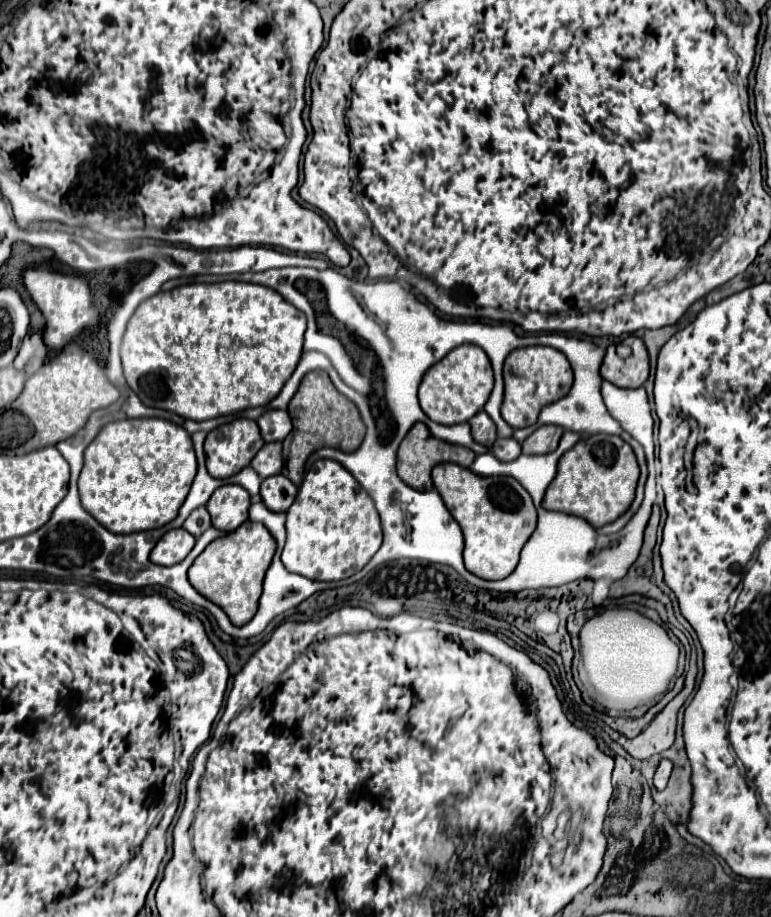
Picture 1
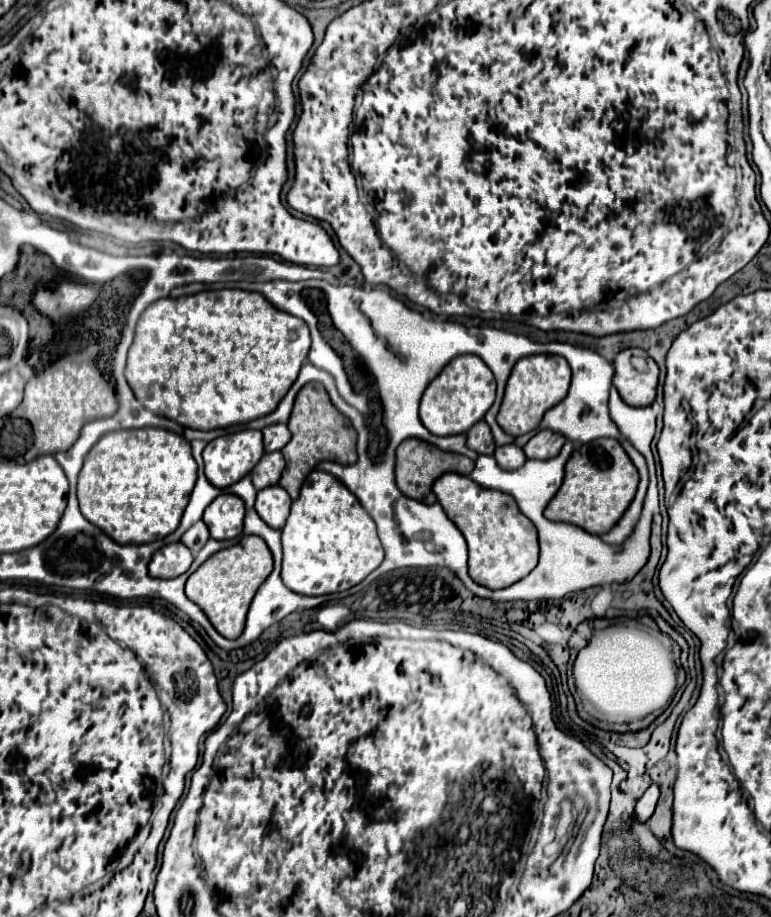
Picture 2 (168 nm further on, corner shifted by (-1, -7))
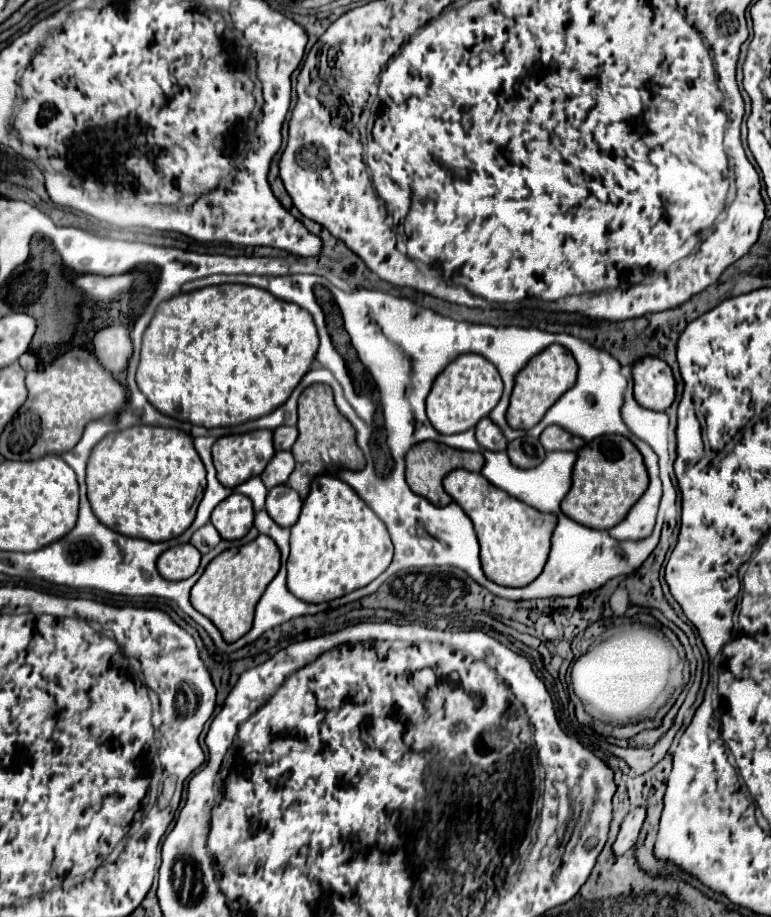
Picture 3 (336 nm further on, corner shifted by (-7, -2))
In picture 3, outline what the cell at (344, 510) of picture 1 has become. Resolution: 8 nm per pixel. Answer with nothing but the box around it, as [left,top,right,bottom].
[286,474,390,604]

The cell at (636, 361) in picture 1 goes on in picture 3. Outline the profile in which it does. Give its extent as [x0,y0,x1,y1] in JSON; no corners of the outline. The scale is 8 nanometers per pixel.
[632,356,676,412]

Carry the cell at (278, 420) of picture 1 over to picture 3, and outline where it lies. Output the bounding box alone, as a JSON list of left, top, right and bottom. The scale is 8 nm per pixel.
[274,426,298,450]

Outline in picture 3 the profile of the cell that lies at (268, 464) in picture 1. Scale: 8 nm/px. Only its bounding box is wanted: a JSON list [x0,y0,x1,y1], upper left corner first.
[260,452,294,490]

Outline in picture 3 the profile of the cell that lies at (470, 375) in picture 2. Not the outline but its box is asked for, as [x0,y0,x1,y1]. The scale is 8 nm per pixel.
[426,354,502,434]

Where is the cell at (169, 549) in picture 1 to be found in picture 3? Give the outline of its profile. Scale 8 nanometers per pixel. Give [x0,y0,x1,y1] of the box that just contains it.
[156,544,200,580]

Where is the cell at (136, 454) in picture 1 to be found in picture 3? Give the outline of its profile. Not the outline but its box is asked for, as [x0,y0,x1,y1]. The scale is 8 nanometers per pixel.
[86,426,206,542]

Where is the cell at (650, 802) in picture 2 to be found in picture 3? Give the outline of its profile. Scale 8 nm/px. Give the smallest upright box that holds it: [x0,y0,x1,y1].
[612,808,646,856]

